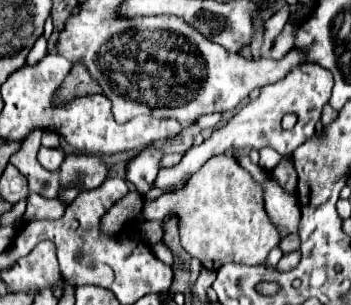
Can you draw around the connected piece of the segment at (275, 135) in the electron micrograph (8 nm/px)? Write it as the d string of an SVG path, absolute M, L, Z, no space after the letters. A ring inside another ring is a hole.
M304 63L304 65L296 67L284 79L262 87L260 95L256 99L252 99L246 107L242 107L226 125L218 127L202 145L190 147L190 151L186 151L186 155L182 157L182 161L178 165L160 169L160 173L154 181L154 187L170 189L174 185L182 185L184 179L194 175L208 159L212 159L214 155L230 153L232 149L238 151L238 149L248 147L248 149L258 149L260 151L264 147L270 147L270 149L278 151L280 155L290 155L290 151L294 151L296 147L306 143L306 139L314 137L314 133L316 133L314 127L320 121L322 107L330 99L332 85L334 85L334 77L322 65ZM286 113L296 113L298 115L298 123L292 131L286 131L280 125L280 121Z

